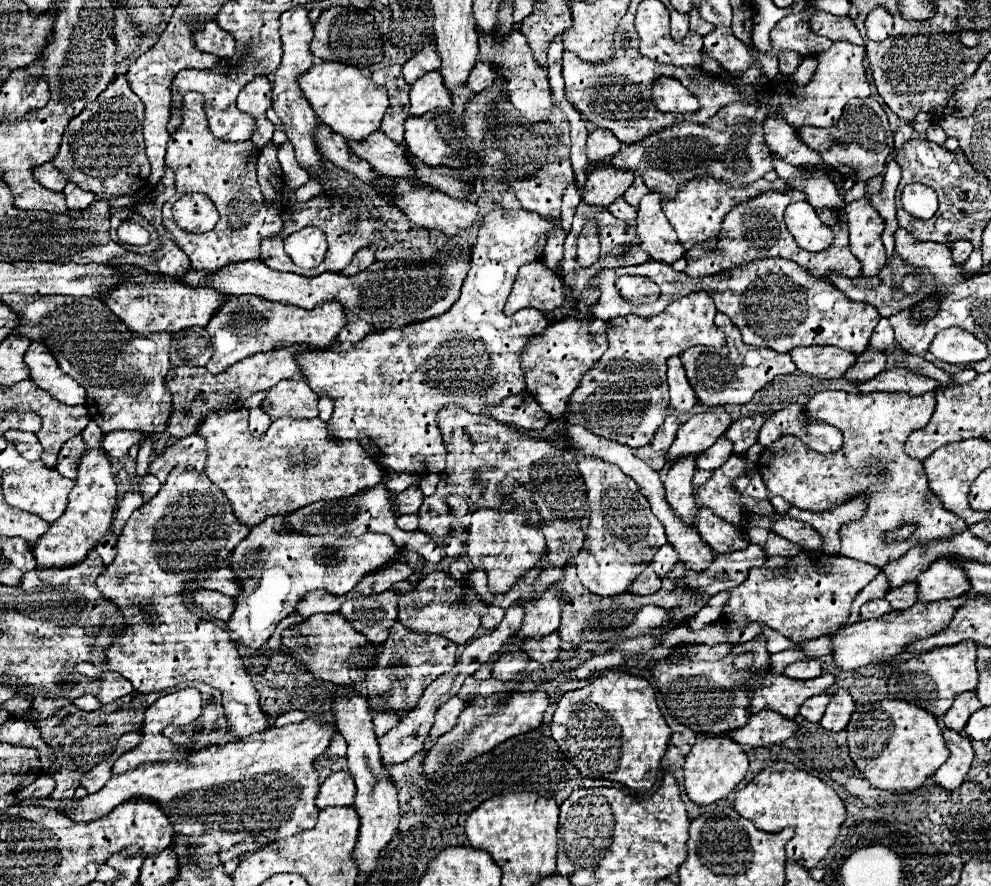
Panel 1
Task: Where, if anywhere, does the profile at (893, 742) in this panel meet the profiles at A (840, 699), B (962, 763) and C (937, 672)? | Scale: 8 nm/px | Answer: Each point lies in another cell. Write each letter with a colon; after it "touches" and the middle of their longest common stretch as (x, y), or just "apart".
A: touches (850, 718)
B: touches (948, 751)
C: touches (918, 706)

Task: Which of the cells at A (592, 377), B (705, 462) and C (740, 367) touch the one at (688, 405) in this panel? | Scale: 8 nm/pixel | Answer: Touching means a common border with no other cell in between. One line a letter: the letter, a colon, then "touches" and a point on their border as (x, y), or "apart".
A: touches (667, 380)
B: apart
C: touches (690, 382)

